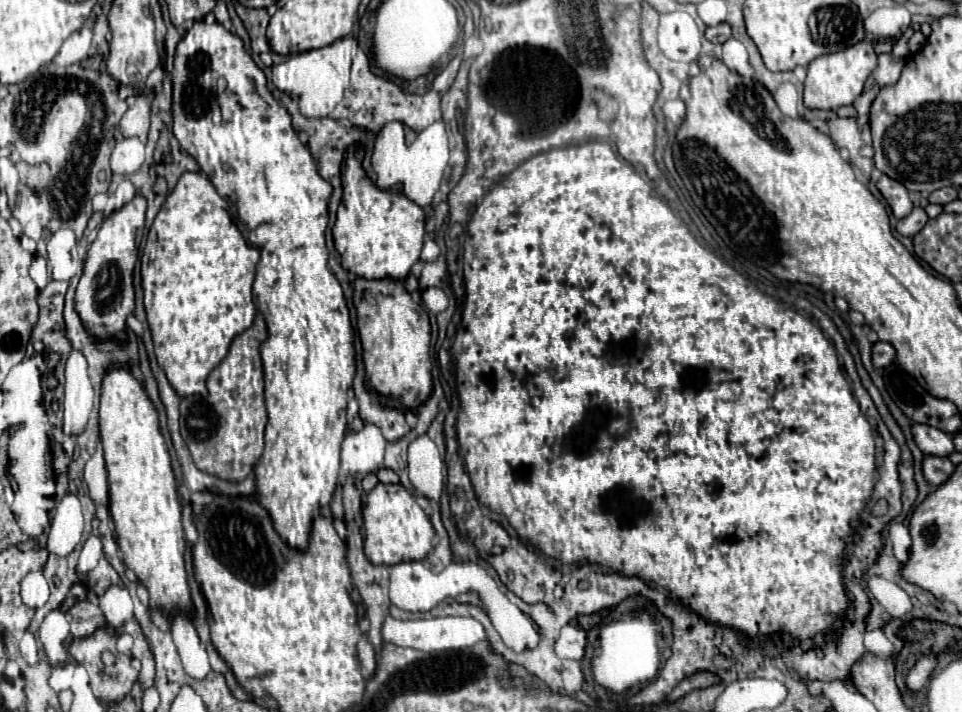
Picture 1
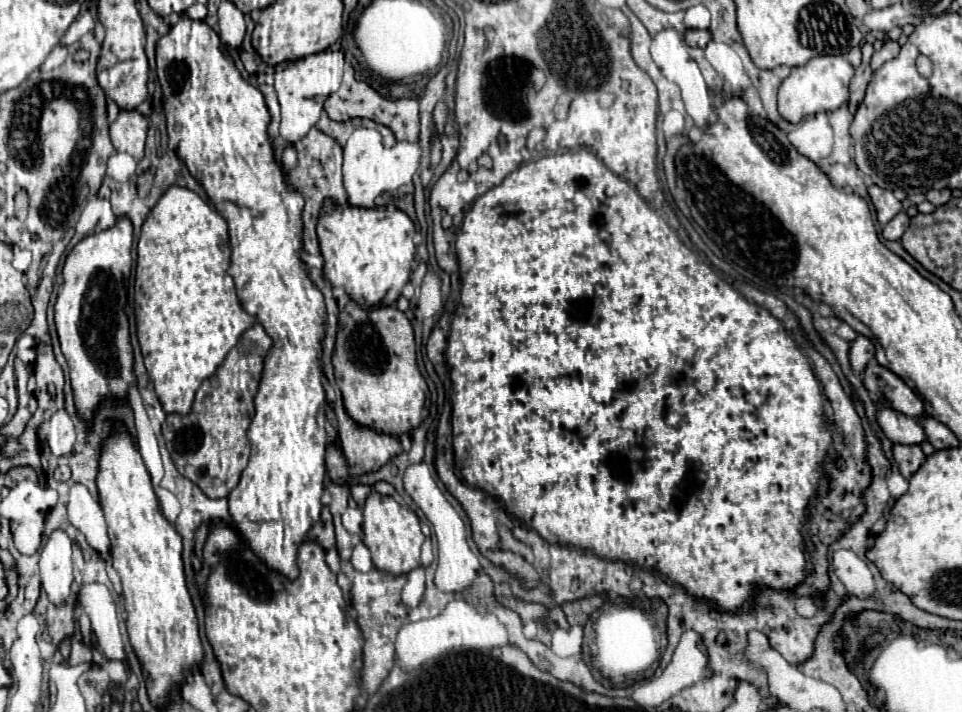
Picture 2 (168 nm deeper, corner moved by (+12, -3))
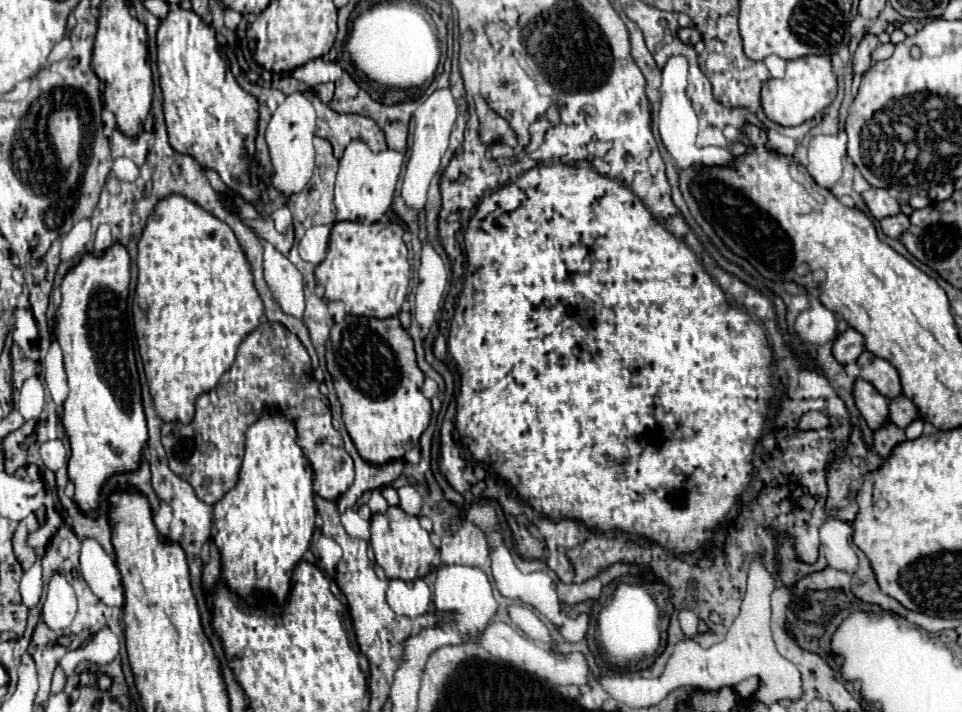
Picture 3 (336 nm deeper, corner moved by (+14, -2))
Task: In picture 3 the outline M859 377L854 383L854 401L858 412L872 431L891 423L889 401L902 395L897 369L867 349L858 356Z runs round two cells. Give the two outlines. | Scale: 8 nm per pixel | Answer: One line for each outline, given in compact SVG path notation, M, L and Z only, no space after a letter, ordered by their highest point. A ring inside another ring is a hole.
M867 349L858 356L859 377L869 382L887 400L894 400L902 395L902 387L897 369L887 360L874 356Z
M856 378L854 383L854 401L858 412L867 422L872 431L882 428L882 425L891 423L889 418L889 401L869 382Z

